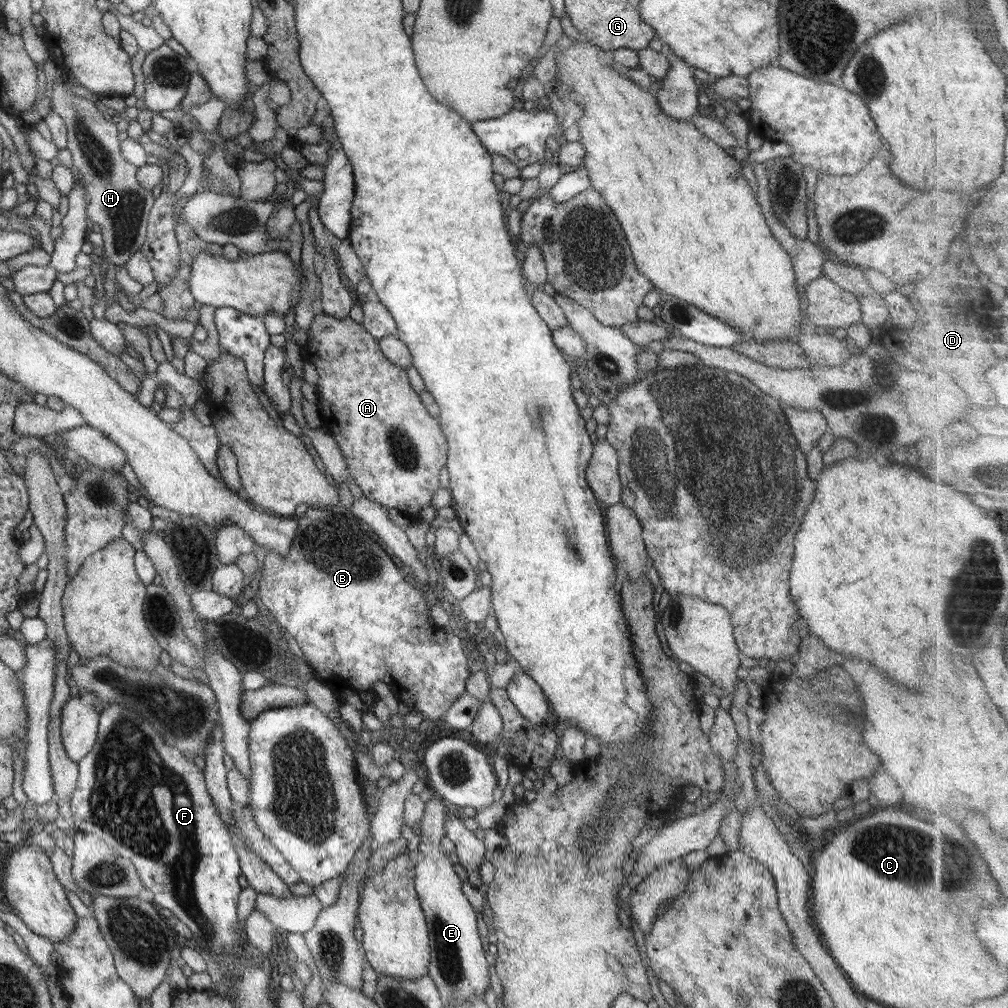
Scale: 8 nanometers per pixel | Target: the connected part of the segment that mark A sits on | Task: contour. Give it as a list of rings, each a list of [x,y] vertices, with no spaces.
[[[321,314],[313,317],[306,332],[309,339],[300,347],[300,357],[314,364],[318,374],[316,405],[321,426],[334,436],[353,482],[365,499],[379,507],[398,510],[404,516],[417,516],[421,509],[430,506],[433,492],[440,487],[439,472],[446,464],[448,448],[437,419],[427,413],[409,386],[405,371],[383,356],[376,340],[361,324],[349,317],[337,319]]]

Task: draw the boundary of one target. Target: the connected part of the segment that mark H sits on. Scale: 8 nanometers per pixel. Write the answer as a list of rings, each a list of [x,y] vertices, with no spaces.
[[[54,82],[52,85],[50,106],[64,120],[66,126],[66,145],[71,156],[71,165],[80,172],[89,197],[86,204],[86,216],[91,222],[95,222],[101,228],[102,247],[108,262],[116,266],[122,266],[125,261],[135,252],[146,237],[146,226],[148,214],[152,204],[151,191],[145,190],[136,179],[137,167],[129,165],[120,154],[119,131],[110,120],[101,116],[101,108],[87,101],[85,98],[78,98],[71,92],[64,89],[64,82]]]

